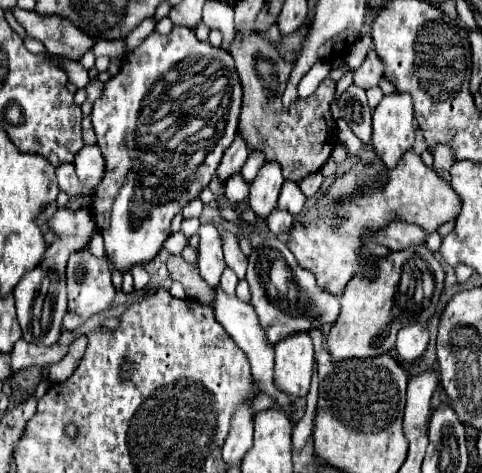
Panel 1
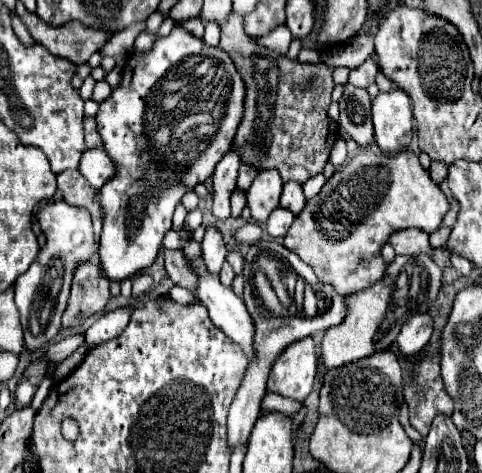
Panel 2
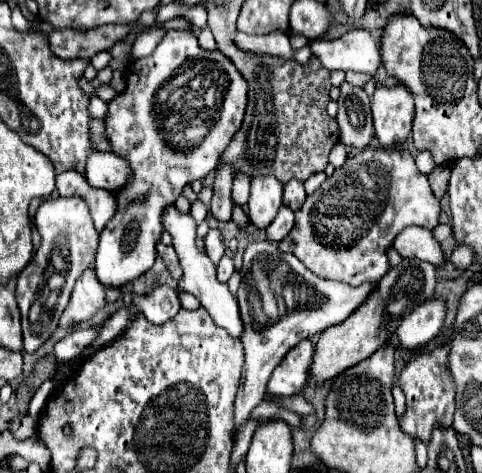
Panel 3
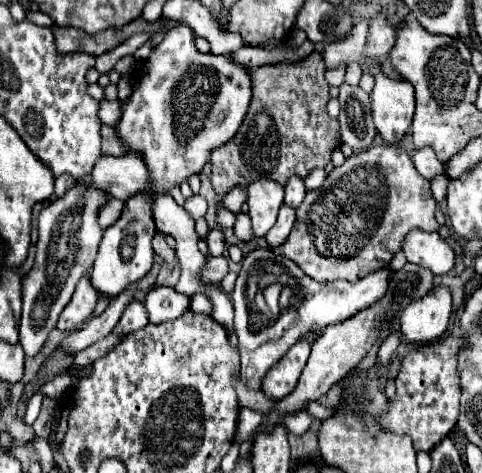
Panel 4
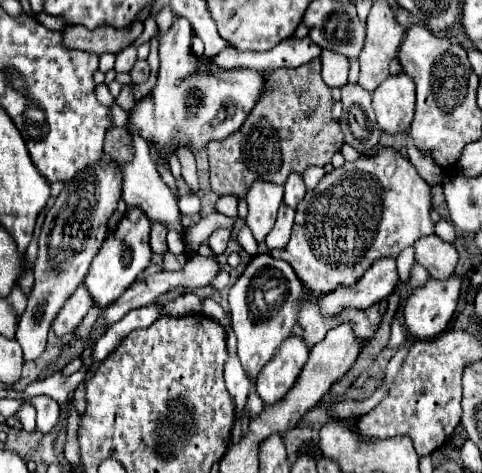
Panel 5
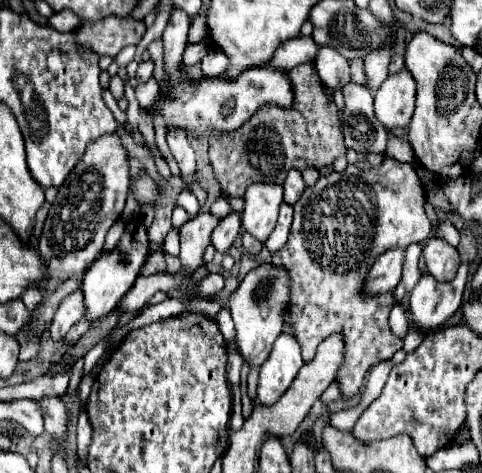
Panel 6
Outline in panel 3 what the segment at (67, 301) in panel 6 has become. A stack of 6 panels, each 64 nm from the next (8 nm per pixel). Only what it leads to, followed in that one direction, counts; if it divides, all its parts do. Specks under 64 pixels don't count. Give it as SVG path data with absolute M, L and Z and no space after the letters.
M86 270L74 286L70 302L60 318L60 326L68 328L98 314L104 306L104 292L106 288L100 286L100 282L94 276L94 270Z

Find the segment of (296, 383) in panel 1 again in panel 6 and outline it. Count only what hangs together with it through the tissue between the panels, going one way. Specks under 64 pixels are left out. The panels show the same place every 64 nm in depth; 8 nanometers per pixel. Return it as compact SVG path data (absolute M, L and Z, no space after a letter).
M280 334L268 360L260 366L258 400L266 406L274 404L292 384L302 364L304 360L300 356L300 346L296 338L290 334Z

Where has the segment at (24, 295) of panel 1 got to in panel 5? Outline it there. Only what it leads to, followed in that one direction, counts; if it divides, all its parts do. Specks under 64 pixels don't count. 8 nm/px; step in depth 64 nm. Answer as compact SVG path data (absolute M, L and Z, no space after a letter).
M102 154L92 168L84 168L76 180L64 184L54 206L46 212L40 242L38 258L34 262L36 286L28 296L26 312L20 318L16 340L24 350L24 360L36 360L46 346L46 334L56 318L58 310L82 284L92 258L98 254L104 238L108 236L108 218L114 214L120 202L120 164L110 156Z

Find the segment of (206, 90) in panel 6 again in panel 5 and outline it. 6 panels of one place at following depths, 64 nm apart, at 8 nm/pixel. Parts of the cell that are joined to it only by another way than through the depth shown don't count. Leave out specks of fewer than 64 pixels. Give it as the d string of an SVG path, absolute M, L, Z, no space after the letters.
M174 18L170 30L160 38L160 72L158 72L158 84L154 86L152 94L140 102L134 104L130 128L136 126L140 134L146 140L154 140L158 150L176 150L178 144L186 144L192 150L204 148L210 140L224 140L232 132L240 128L240 124L246 120L248 112L254 108L256 100L264 94L264 72L248 70L248 68L234 68L234 70L220 70L214 64L206 62L200 64L192 52L190 52L190 40L192 40L192 28L188 20Z

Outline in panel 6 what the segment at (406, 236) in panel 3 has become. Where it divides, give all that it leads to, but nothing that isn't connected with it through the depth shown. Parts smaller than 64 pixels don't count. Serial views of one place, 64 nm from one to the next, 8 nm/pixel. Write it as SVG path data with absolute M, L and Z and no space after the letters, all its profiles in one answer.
M430 238L428 244L422 250L428 272L440 280L440 282L448 282L454 280L456 270L458 270L458 250L454 246L450 246L446 240L442 238Z

